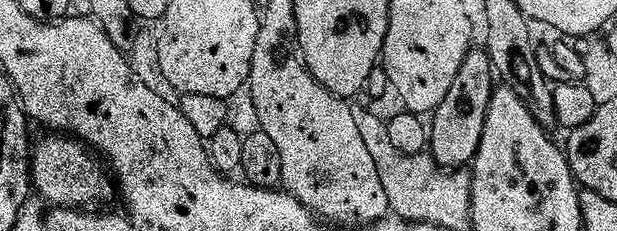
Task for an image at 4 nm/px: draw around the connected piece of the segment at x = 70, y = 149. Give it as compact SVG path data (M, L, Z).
M51 133L48 136L48 139L34 144L31 157L31 181L38 198L52 207L72 209L87 209L90 203L103 203L106 199L116 198L117 187L112 176L84 144L63 133Z

